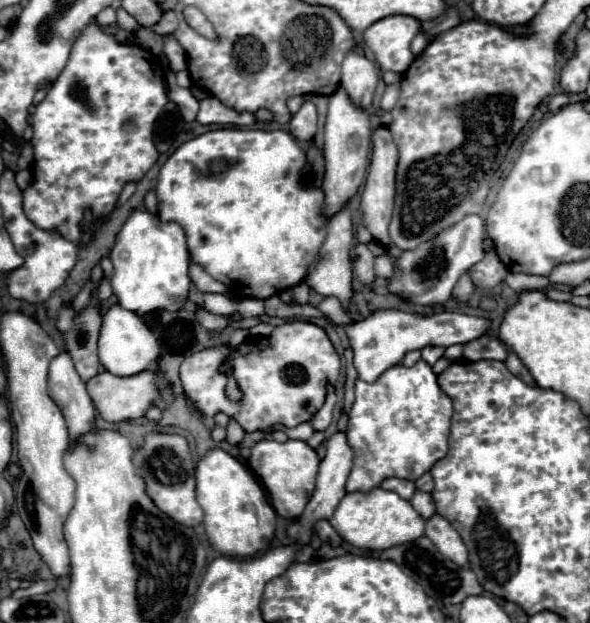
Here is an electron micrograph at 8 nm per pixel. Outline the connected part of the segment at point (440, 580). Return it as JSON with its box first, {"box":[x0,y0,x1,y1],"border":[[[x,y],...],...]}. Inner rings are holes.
{"box":[380,536,484,606],"border":[[[420,536],[414,542],[406,542],[394,548],[388,548],[380,554],[380,558],[384,560],[392,560],[396,564],[400,564],[400,568],[404,568],[404,572],[408,572],[408,576],[412,576],[420,586],[424,586],[424,590],[428,592],[428,596],[442,600],[444,598],[444,606],[448,604],[460,604],[462,600],[466,600],[472,594],[482,594],[484,588],[480,586],[476,574],[470,570],[470,566],[456,566],[452,560],[440,556],[434,548],[434,544],[426,538]]]}

